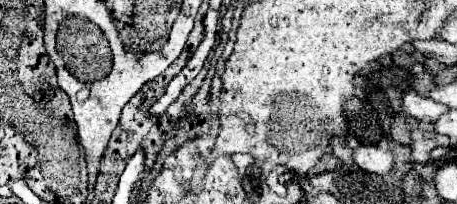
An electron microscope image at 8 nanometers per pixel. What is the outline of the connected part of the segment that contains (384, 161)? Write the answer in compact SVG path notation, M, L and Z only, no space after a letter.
M361 145L355 149L355 163L369 173L377 175L391 175L395 157L389 149L381 149L375 145Z

